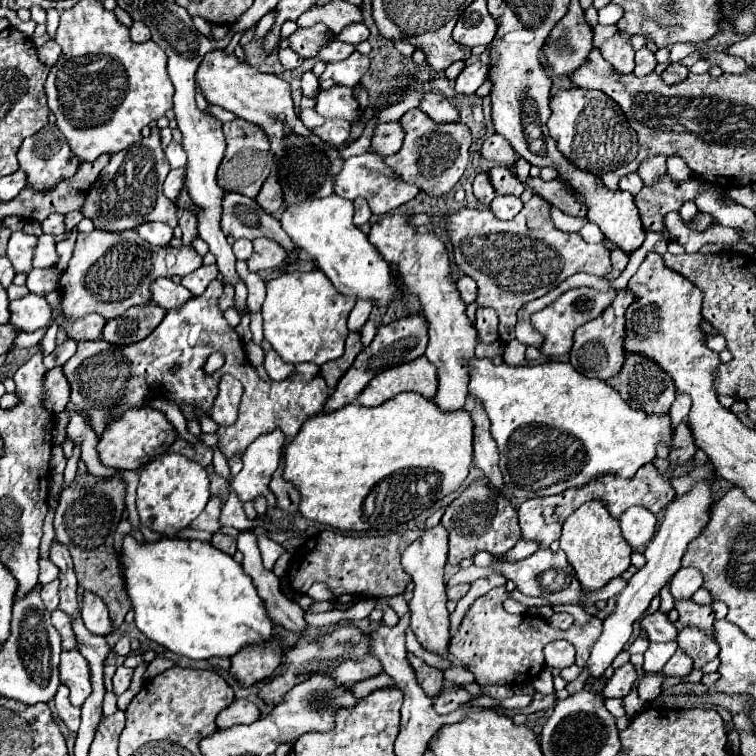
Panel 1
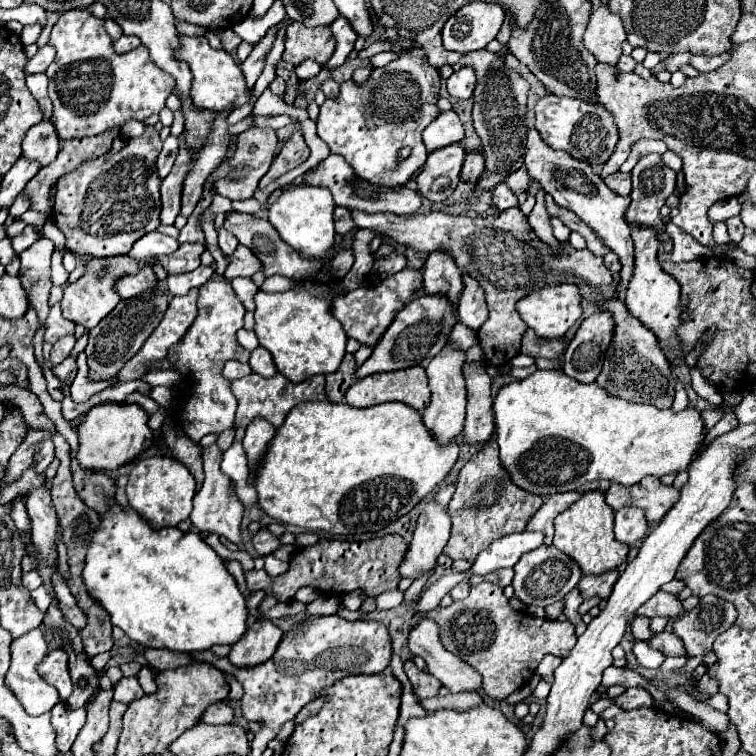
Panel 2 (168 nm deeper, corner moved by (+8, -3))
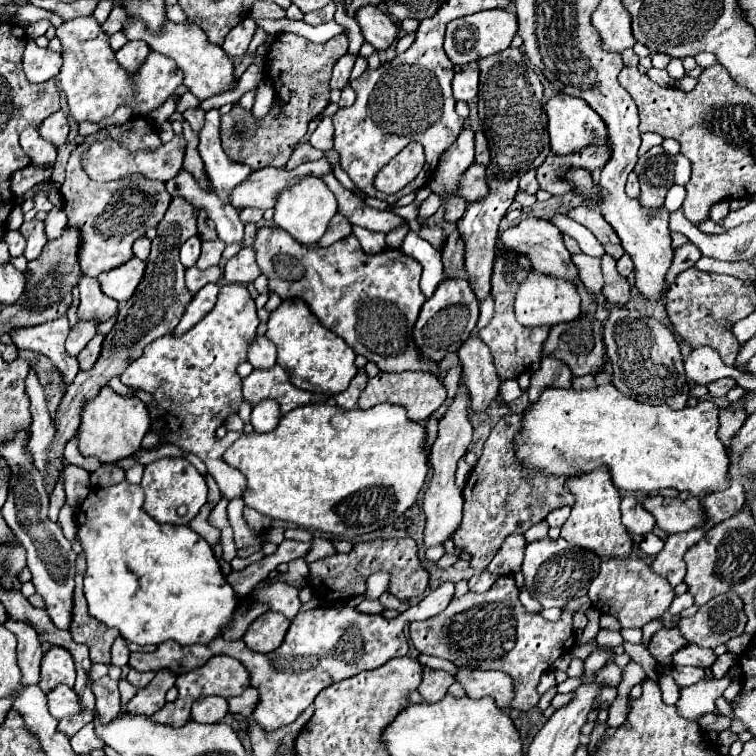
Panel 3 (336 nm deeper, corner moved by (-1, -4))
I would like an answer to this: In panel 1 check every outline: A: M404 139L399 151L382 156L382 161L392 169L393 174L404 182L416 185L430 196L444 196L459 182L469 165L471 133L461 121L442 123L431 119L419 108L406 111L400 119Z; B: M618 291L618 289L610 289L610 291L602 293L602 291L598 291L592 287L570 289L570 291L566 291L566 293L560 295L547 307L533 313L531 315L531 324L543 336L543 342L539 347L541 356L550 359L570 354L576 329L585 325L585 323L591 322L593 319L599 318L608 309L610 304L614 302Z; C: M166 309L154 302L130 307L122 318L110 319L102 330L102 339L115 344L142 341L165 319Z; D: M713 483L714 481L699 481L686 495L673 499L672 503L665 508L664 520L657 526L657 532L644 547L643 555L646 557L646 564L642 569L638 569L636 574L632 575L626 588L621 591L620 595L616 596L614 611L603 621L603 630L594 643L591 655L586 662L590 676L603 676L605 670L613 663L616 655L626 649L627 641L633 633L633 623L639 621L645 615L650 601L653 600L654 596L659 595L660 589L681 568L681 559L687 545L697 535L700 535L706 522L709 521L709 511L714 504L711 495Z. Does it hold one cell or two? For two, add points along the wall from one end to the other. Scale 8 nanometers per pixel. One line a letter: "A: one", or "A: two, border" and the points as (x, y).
A: one
B: one
C: one
D: one

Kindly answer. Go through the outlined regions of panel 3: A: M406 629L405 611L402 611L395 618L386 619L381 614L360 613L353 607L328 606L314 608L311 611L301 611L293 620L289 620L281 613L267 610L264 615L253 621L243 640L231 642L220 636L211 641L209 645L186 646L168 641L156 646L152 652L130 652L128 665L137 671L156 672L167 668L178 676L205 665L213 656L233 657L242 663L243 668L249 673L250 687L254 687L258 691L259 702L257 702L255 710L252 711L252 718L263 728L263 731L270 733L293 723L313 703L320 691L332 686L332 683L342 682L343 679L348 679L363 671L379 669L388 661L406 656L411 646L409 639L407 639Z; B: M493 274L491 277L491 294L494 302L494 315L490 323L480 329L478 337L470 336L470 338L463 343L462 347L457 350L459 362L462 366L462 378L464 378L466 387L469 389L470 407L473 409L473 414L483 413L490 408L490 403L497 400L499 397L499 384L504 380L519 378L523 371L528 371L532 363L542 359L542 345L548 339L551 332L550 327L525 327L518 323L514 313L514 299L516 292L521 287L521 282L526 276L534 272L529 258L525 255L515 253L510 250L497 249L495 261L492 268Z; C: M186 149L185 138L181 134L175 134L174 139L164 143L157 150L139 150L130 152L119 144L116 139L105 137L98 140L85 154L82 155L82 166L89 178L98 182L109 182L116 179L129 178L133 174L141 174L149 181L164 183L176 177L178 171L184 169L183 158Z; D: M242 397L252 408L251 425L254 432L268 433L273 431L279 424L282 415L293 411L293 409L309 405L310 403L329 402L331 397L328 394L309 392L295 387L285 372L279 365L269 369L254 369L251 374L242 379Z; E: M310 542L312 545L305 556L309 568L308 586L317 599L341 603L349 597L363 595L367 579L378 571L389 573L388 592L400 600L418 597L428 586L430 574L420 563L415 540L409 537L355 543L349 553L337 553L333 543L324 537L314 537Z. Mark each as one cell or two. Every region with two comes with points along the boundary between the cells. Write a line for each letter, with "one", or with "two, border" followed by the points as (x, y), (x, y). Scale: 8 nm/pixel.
A: two, border (291, 620), (284, 639), (270, 652), (256, 652), (247, 647), (243, 640)
B: two, border (478, 337), (490, 350), (496, 373), (502, 381)
C: one
D: two, border (252, 406), (261, 400), (271, 399), (279, 405), (279, 413), (281, 415)
E: two, border (336, 553), (320, 557), (308, 565)

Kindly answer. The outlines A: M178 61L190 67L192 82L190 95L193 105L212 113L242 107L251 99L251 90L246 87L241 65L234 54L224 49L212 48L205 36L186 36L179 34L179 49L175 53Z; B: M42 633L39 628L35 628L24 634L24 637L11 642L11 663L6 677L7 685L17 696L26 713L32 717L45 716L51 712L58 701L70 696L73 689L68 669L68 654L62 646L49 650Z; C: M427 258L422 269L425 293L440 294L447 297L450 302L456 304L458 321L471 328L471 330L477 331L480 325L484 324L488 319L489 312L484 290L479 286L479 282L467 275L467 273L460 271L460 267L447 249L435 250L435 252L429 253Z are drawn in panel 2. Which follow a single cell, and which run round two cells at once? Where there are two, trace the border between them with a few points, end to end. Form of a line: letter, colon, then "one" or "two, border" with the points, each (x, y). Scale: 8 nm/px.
A: one
B: two, border (49, 650), (35, 666), (35, 669), (45, 681), (57, 690), (60, 699)
C: two, border (462, 272), (460, 274), (463, 285), (456, 303)

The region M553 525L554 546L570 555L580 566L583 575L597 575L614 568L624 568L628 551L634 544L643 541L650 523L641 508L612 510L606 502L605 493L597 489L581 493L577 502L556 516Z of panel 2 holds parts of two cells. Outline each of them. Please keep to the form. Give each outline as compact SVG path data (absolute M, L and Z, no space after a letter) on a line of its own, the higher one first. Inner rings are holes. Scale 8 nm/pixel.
M588 490L581 493L577 502L566 508L554 519L553 544L580 566L581 573L602 574L614 568L624 568L627 565L630 546L616 540L614 533L615 510L612 510L605 499L602 490Z
M625 507L615 511L615 538L630 547L643 541L649 525L641 508Z

